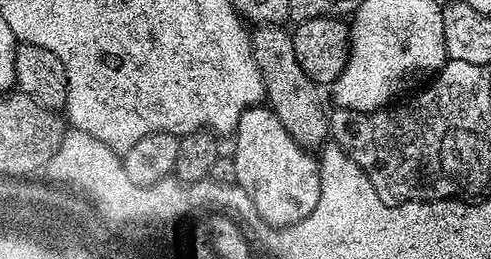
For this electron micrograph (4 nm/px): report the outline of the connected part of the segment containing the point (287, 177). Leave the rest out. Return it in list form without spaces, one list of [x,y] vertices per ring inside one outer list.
[[[264,104],[251,106],[249,110],[240,114],[234,131],[235,138],[236,150],[233,149],[230,155],[234,160],[237,172],[236,185],[244,189],[246,196],[250,196],[258,216],[264,223],[272,227],[282,227],[293,226],[306,220],[306,216],[310,216],[310,212],[314,212],[320,195],[319,161],[296,143],[294,136],[290,136],[290,132],[286,132],[286,128],[282,128],[282,120],[278,120],[274,111]]]

